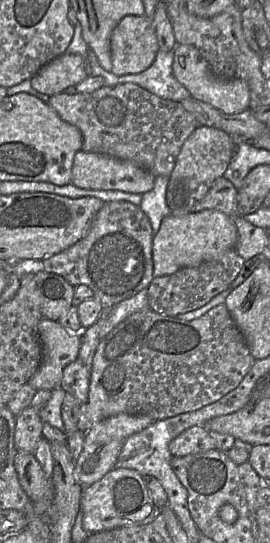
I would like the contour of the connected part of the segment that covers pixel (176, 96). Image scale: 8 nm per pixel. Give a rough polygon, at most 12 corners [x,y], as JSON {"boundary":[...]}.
{"boundary":[[159,50],[148,69],[116,76],[93,51],[90,76],[104,86],[134,83],[162,99],[180,102],[191,94],[173,74],[174,50]]}

